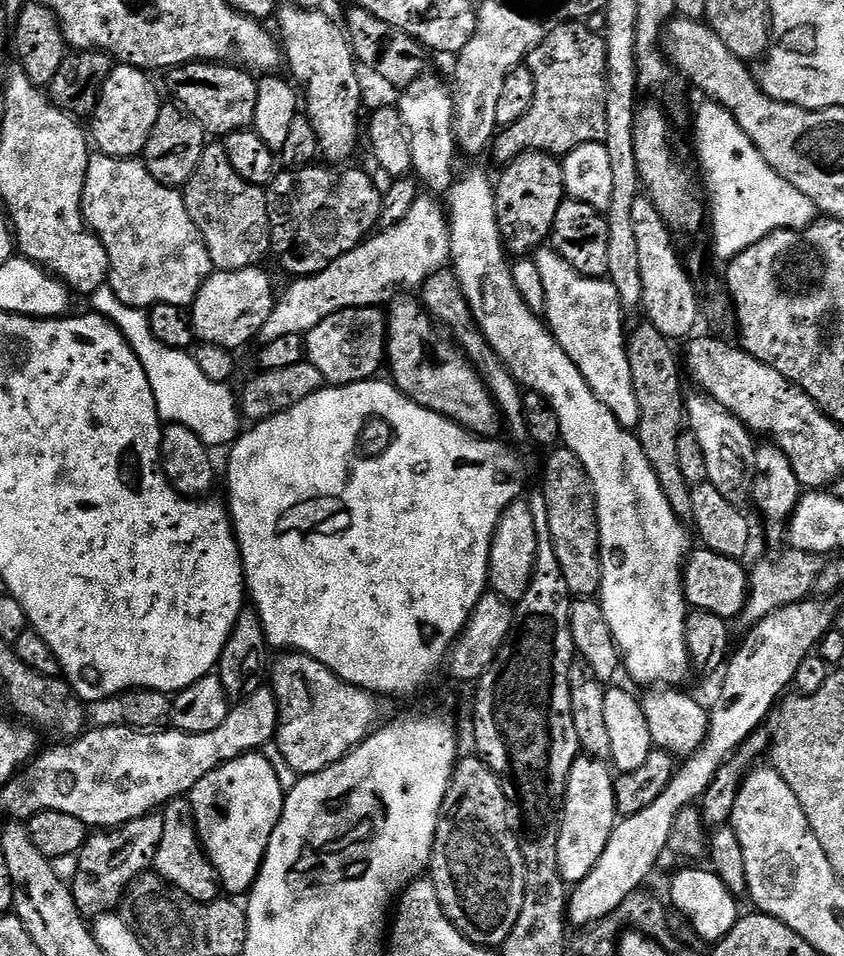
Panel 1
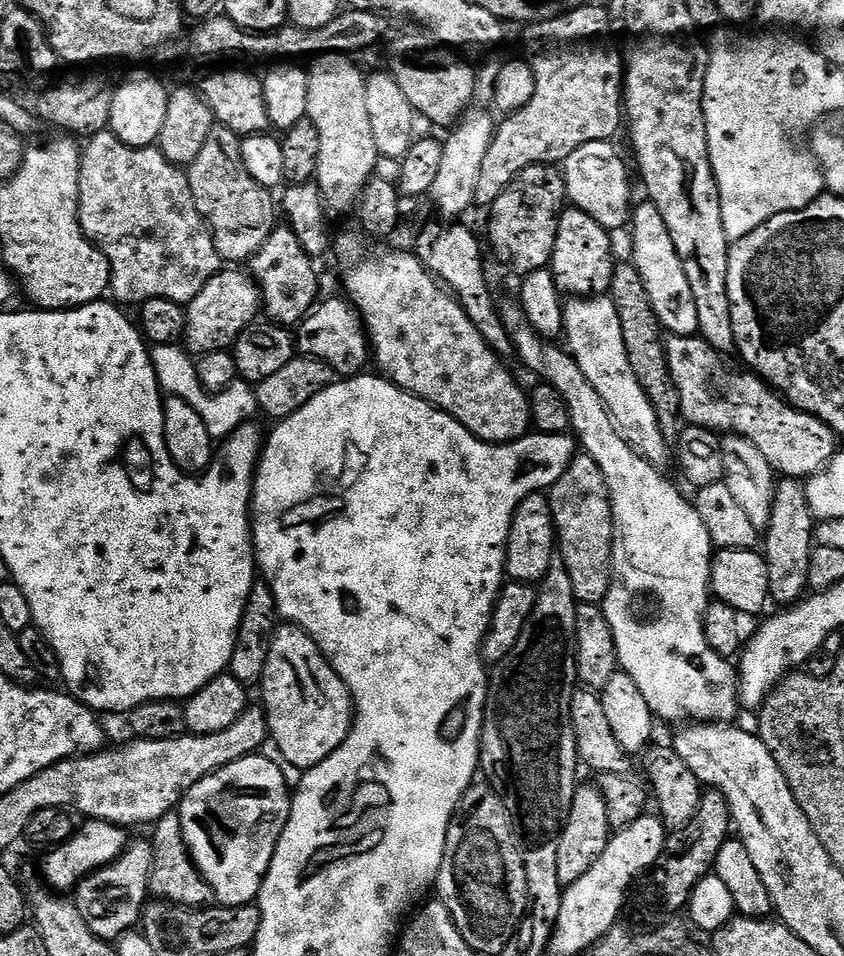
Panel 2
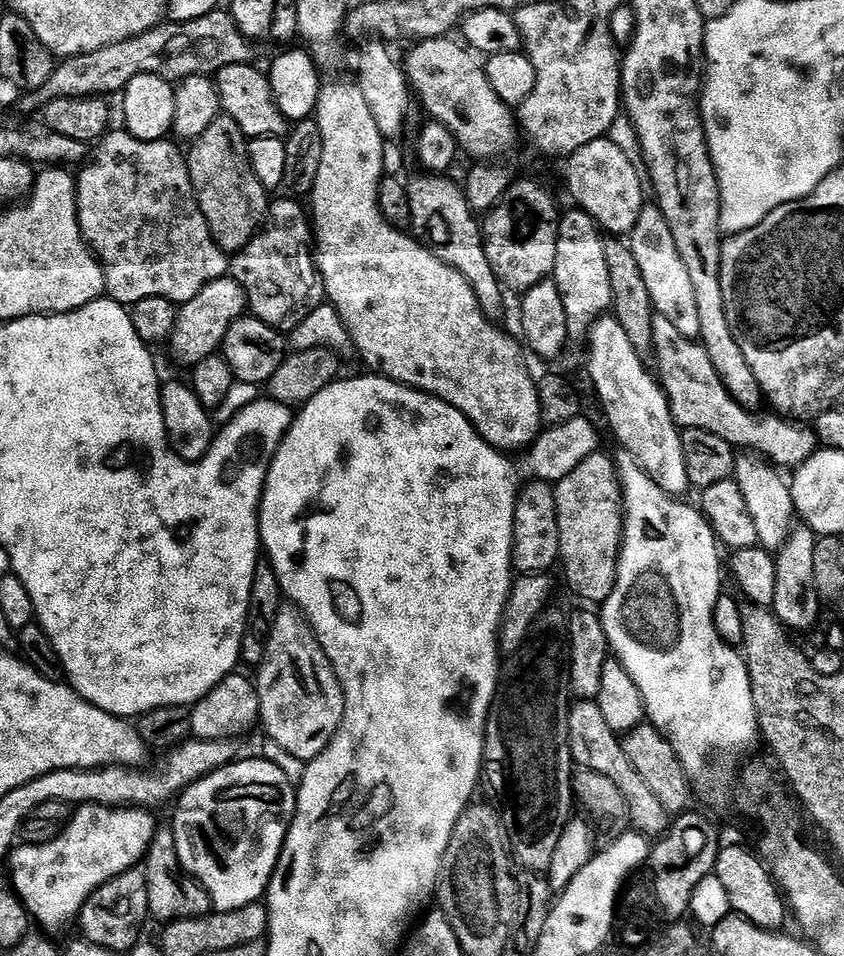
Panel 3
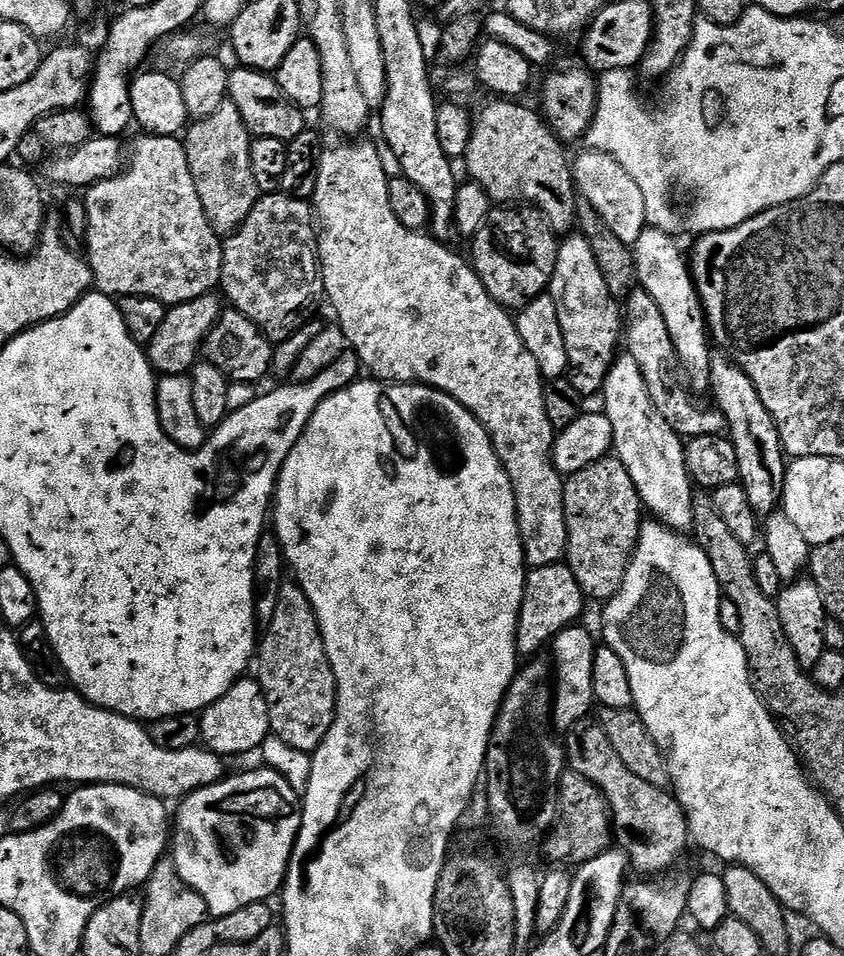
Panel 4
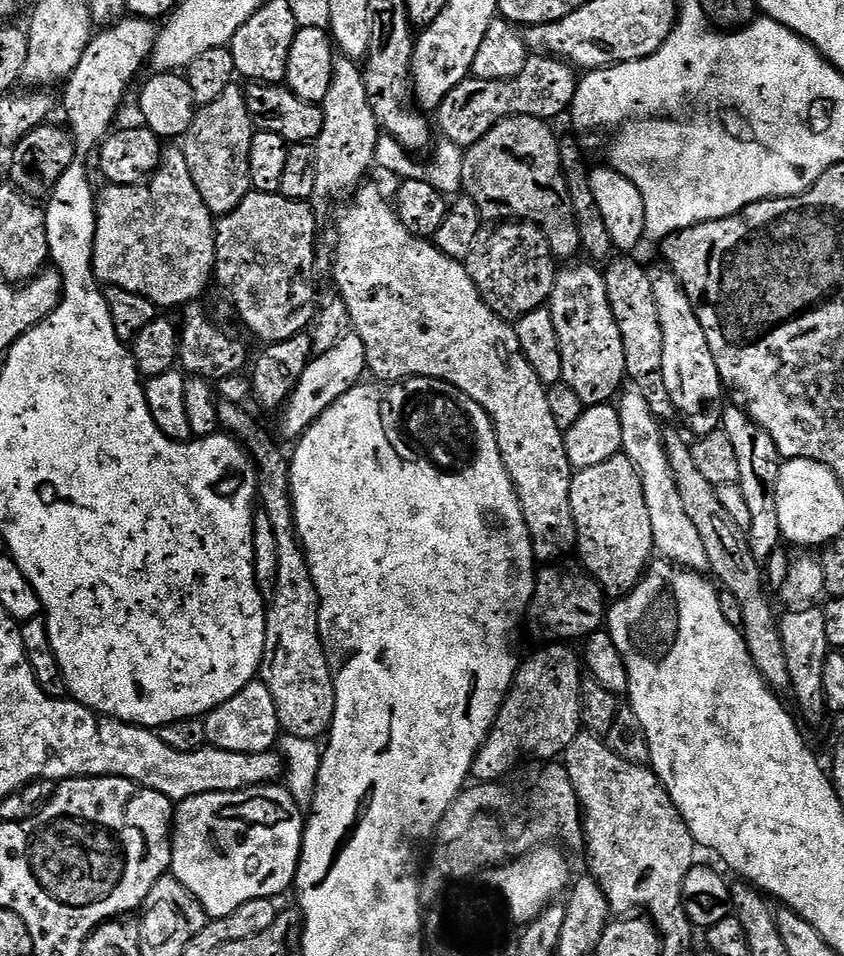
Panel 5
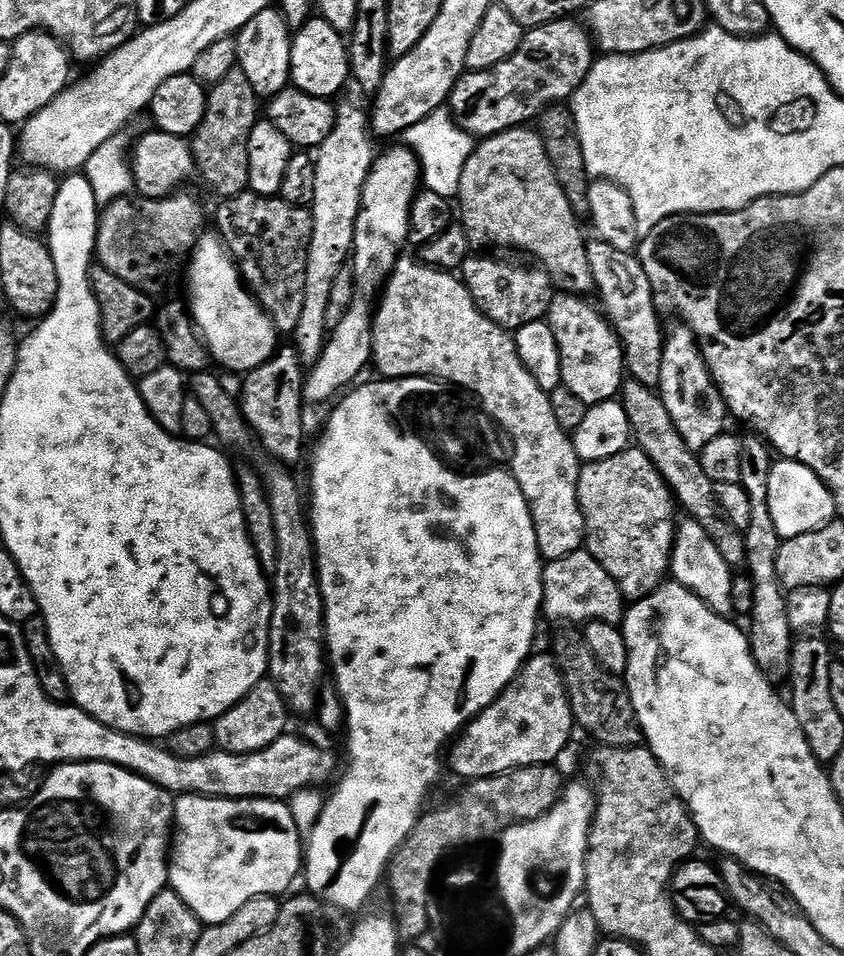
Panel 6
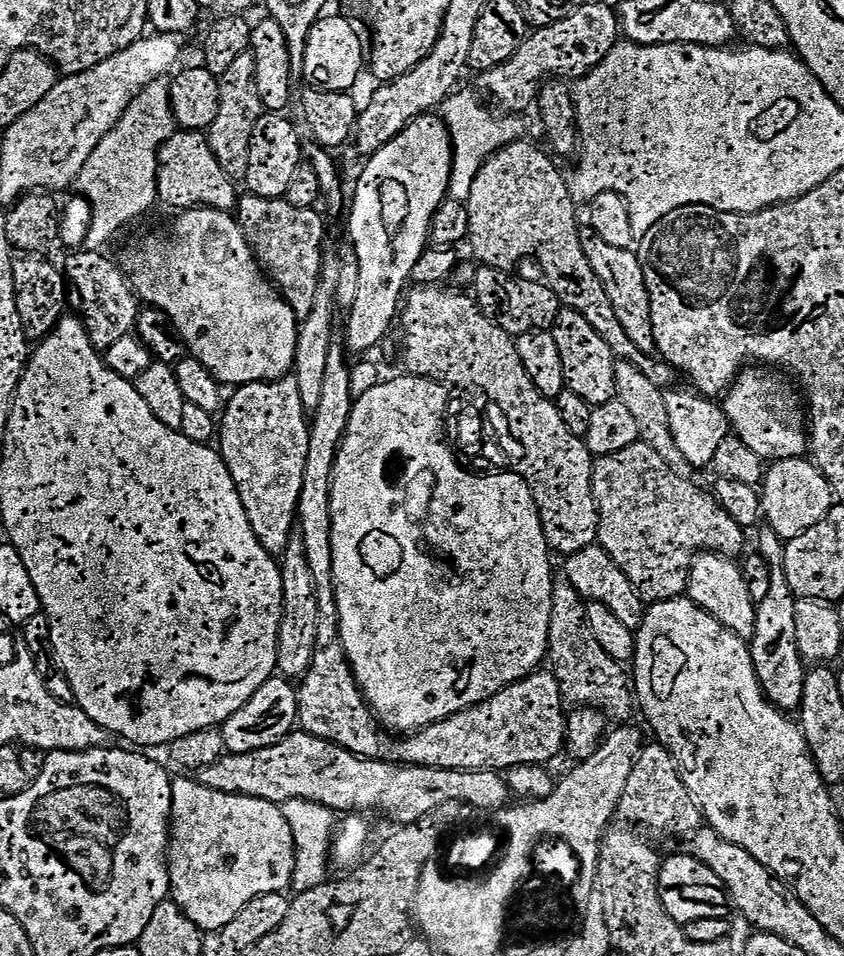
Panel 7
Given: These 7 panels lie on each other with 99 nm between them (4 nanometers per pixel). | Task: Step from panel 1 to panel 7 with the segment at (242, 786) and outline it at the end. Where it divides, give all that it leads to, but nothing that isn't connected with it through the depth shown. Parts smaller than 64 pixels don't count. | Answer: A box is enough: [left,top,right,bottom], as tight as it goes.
[168,778,295,933]

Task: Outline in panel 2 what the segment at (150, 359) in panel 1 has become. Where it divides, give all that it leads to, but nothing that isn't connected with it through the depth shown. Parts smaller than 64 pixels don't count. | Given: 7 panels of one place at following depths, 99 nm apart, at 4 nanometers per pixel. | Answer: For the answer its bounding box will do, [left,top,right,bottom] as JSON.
[151,346,257,438]

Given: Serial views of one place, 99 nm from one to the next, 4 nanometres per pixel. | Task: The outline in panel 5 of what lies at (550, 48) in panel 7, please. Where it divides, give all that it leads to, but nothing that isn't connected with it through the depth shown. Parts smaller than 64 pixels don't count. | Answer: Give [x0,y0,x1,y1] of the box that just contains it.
[434,54,577,150]

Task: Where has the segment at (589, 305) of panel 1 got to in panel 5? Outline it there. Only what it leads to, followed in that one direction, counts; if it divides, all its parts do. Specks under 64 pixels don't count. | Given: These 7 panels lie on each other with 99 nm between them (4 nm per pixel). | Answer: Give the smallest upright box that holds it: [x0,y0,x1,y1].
[618,386,709,573]

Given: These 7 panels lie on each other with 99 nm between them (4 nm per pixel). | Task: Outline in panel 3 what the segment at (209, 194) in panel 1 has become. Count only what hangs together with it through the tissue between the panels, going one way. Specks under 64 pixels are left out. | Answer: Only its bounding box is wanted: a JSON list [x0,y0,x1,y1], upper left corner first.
[187,114,270,254]

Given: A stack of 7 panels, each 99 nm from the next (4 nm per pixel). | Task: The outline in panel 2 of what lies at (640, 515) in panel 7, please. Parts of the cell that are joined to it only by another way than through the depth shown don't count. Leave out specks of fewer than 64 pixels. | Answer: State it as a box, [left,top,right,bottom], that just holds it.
[550,454,612,605]

